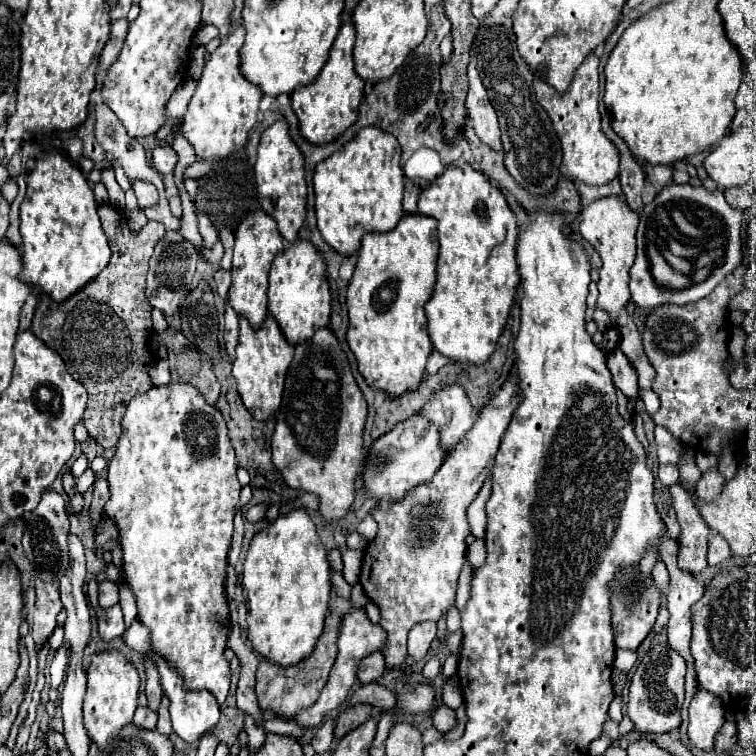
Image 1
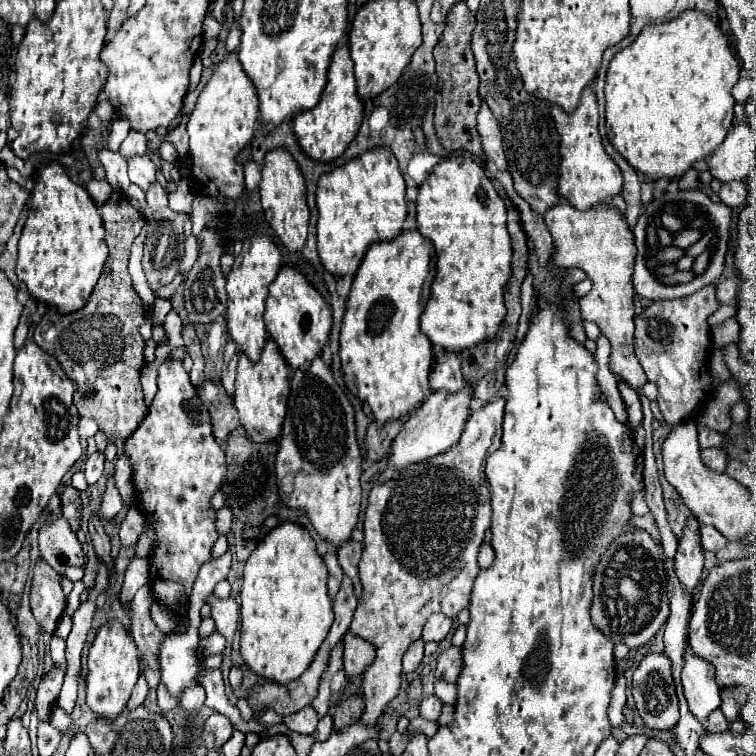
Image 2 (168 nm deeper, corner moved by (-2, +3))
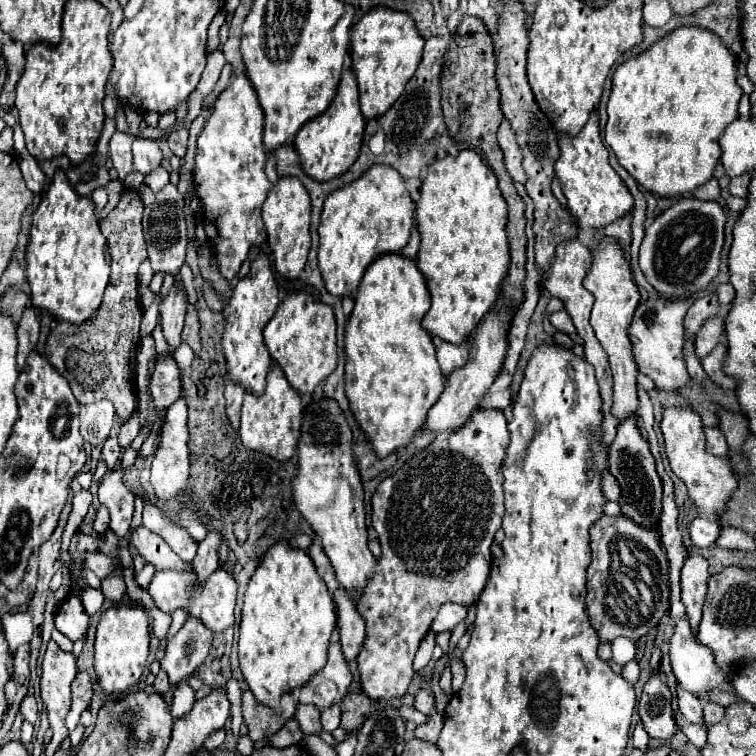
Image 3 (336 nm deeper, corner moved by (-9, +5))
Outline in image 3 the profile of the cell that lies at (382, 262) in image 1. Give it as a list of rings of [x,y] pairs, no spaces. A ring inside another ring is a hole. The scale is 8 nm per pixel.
[[[402,255],[378,257],[366,269],[354,297],[354,311],[346,323],[346,337],[344,337],[346,397],[350,401],[352,415],[356,417],[360,429],[370,441],[374,455],[380,459],[408,445],[422,431],[430,407],[438,401],[438,397],[444,391],[444,375],[436,361],[436,349],[432,345],[432,337],[420,325],[428,307],[430,307],[430,295],[426,291],[424,275],[418,271],[412,259]]]

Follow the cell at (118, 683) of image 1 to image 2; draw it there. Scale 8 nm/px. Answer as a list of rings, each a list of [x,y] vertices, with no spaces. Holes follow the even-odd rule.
[[[119,621],[105,623],[91,645],[89,651],[89,673],[87,673],[87,705],[89,709],[107,723],[113,723],[121,711],[127,707],[127,701],[131,697],[133,685],[139,677],[139,653],[131,639],[131,635],[125,631],[125,627]]]

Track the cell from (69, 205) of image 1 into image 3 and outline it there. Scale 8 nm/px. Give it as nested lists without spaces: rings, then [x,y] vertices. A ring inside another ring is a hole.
[[[52,179],[34,211],[26,247],[26,279],[32,307],[76,325],[92,319],[102,303],[110,275],[110,257],[106,257],[104,241],[94,203],[80,197],[66,179]]]

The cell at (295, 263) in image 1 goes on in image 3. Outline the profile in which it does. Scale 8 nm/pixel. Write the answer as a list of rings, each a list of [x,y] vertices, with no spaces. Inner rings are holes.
[[[290,293],[264,327],[264,343],[274,361],[300,395],[312,395],[336,367],[336,319],[330,305],[318,303],[310,293]]]

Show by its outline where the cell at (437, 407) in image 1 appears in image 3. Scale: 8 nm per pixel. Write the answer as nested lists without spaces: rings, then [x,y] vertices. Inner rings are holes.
[[[438,341],[438,345],[436,345],[436,357],[438,357],[438,363],[440,363],[444,375],[462,367],[468,359],[468,353],[470,353],[468,345],[464,345],[464,343],[454,345],[454,343],[446,343],[446,341]]]

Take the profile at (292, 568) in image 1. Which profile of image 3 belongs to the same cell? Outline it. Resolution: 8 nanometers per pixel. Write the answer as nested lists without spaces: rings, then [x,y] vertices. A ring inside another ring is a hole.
[[[278,541],[262,557],[252,575],[242,607],[240,623],[240,671],[254,697],[278,707],[280,697],[310,681],[326,665],[330,635],[336,627],[332,595],[310,563],[310,555]]]

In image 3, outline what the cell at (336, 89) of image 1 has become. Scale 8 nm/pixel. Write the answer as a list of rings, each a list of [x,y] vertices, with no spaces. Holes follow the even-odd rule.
[[[344,71],[342,81],[338,85],[338,93],[336,93],[334,101],[330,103],[328,111],[318,115],[316,119],[308,121],[298,131],[298,135],[294,139],[294,149],[298,153],[298,159],[300,159],[304,173],[308,177],[312,177],[314,181],[330,181],[330,179],[346,173],[360,153],[362,139],[364,139],[364,127],[366,127],[366,121],[360,113],[354,73]]]

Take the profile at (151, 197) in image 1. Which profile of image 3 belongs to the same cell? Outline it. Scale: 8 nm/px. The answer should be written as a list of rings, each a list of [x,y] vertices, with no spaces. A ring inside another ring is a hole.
[[[136,137],[132,143],[132,153],[134,153],[134,169],[144,175],[150,173],[154,167],[158,167],[162,161],[162,151],[154,139]]]

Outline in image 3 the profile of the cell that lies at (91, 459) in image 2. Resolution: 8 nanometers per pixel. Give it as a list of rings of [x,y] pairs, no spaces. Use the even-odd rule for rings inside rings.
[[[108,437],[104,447],[102,447],[102,457],[106,459],[108,463],[108,469],[114,469],[118,459],[120,459],[120,445],[118,445],[118,439],[116,437]]]

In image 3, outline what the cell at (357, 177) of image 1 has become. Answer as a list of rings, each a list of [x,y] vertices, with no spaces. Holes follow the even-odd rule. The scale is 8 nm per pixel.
[[[370,167],[362,179],[350,183],[350,187],[340,187],[330,193],[324,201],[320,217],[320,247],[318,247],[318,267],[324,279],[324,287],[334,297],[348,297],[356,293],[356,287],[368,269],[368,265],[386,253],[400,253],[410,239],[410,229],[414,227],[414,203],[404,187],[404,179],[390,171],[388,167]]]

